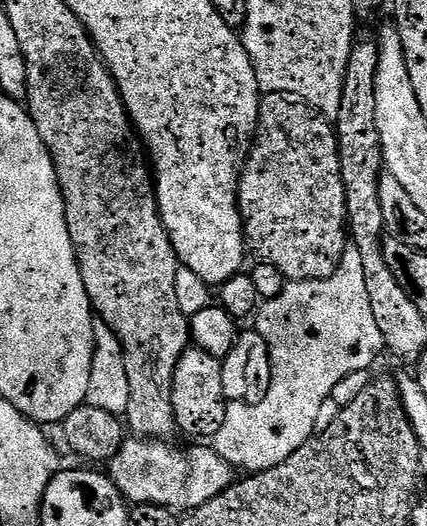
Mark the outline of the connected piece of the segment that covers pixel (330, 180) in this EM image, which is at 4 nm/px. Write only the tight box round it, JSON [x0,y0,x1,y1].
[238,93,348,281]

